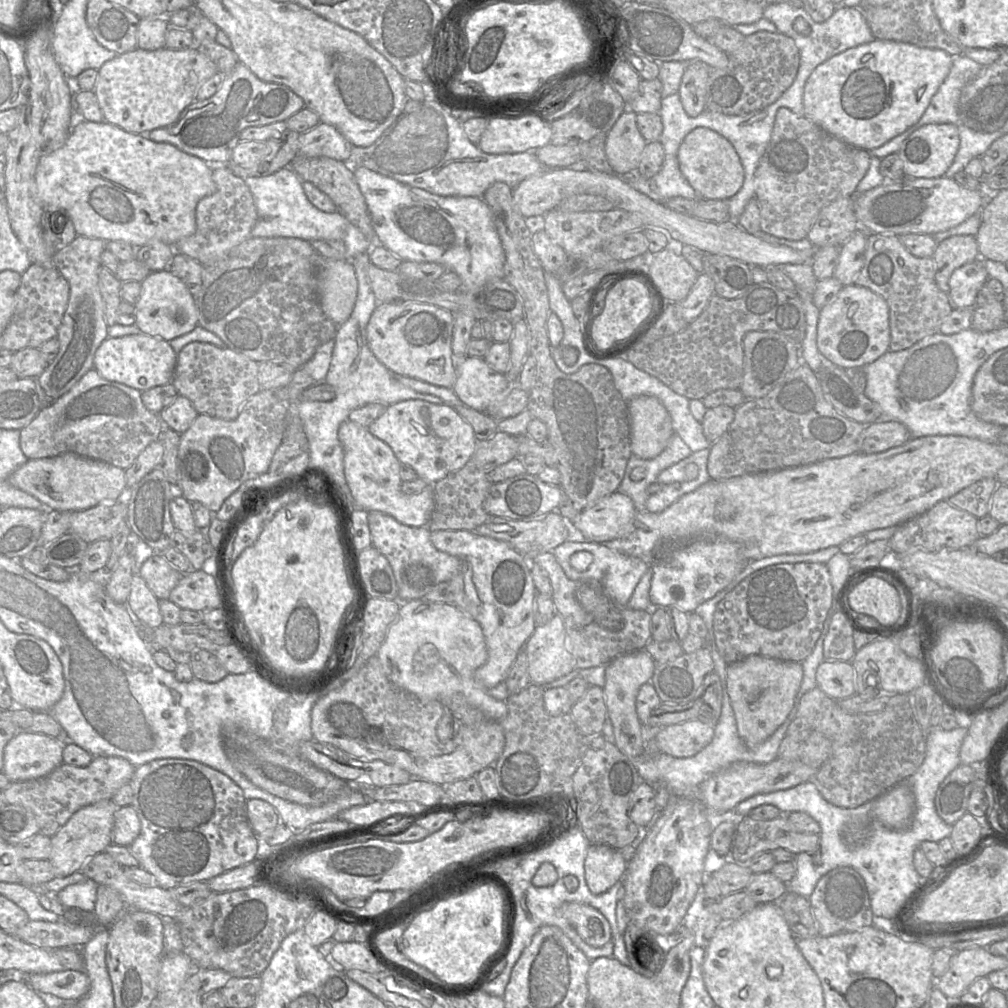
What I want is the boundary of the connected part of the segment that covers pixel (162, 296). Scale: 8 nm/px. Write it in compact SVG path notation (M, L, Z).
M169 269L151 272L146 276L141 282L140 297L134 306L136 316L135 325L141 332L156 338L162 338L168 342L192 331L198 325L198 315L193 295L186 284Z

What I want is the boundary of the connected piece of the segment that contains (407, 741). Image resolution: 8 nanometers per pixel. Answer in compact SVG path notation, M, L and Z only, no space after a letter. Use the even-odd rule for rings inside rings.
M374 655L340 689L327 693L313 705L312 740L332 745L362 761L383 761L407 771L413 778L442 786L476 776L498 760L505 746L500 723L487 719L474 726L461 724L451 740L440 741L436 727L444 709L437 700L419 699L394 685Z

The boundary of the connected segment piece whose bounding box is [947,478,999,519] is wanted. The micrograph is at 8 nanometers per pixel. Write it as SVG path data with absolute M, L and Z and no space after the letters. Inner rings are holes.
M984 478L962 489L947 502L980 519L988 515L992 494L998 486L996 478Z

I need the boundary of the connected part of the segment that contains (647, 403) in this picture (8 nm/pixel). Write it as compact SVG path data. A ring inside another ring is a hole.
M648 395L632 398L627 406L632 454L642 459L656 457L674 434L668 411L657 397Z

